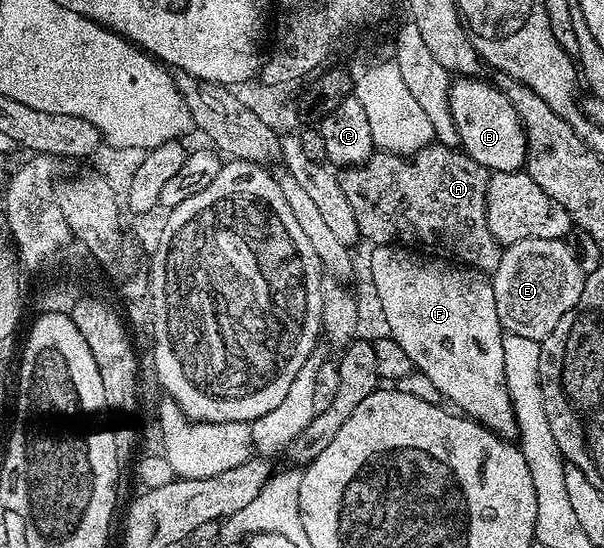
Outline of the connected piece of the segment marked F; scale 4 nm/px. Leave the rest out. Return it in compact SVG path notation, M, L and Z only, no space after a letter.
M377 245L372 250L369 255L369 275L373 278L373 287L381 302L381 315L389 326L388 338L403 345L403 353L411 357L414 368L431 377L442 400L450 399L458 412L476 419L493 434L510 441L516 440L517 418L507 389L507 377L503 373L503 328L495 309L492 282L471 267L441 257L424 259L421 256L424 254L414 253L405 245Z

